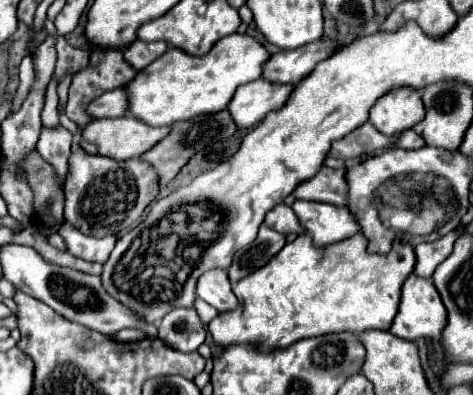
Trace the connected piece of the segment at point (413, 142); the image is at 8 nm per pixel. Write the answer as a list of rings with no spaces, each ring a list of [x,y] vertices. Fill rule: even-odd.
[[[407,130],[399,142],[397,142],[399,148],[405,148],[405,150],[413,150],[413,148],[423,148],[425,146],[425,140],[421,140],[421,136],[417,136],[413,130]]]

